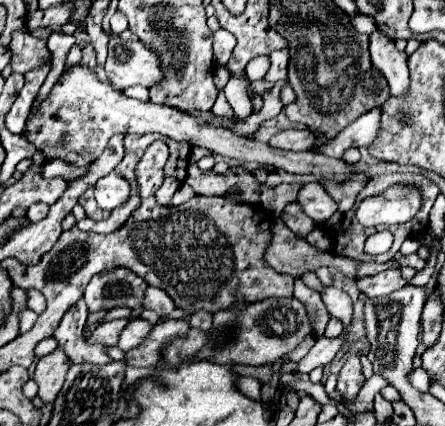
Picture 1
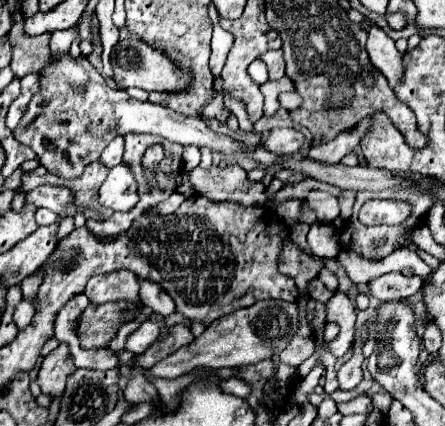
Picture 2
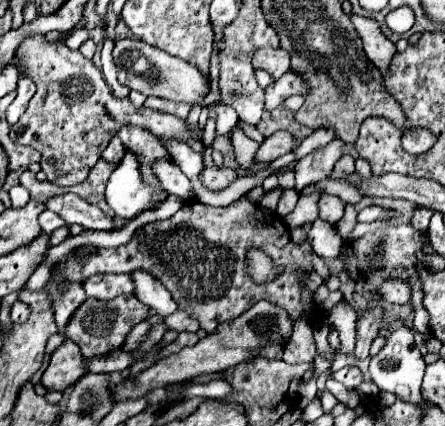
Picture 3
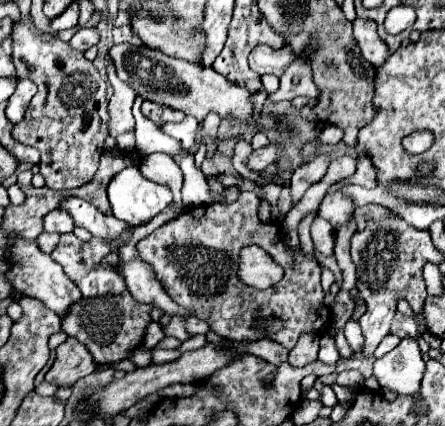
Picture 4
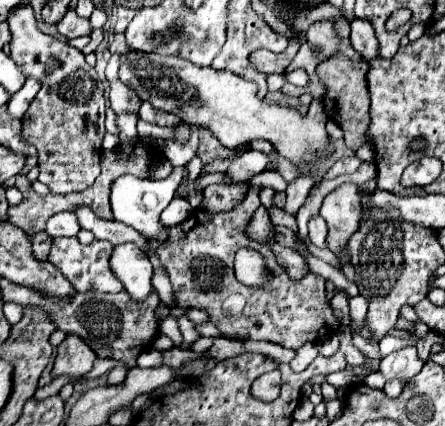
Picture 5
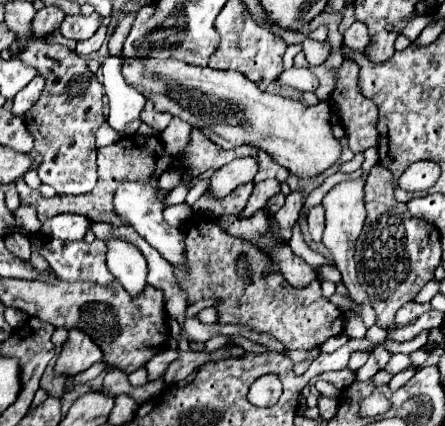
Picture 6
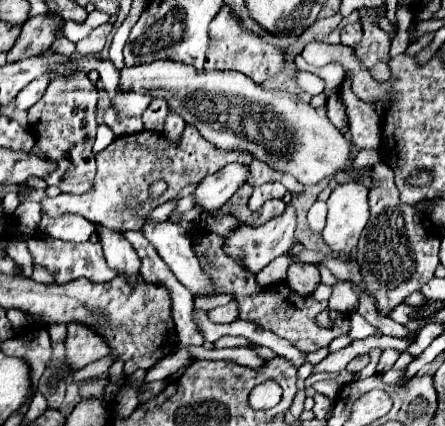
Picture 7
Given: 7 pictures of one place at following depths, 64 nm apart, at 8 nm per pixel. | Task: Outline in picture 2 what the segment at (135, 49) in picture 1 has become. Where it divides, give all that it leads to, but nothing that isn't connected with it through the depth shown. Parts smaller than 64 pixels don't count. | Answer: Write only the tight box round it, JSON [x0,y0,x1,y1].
[110,38,190,92]

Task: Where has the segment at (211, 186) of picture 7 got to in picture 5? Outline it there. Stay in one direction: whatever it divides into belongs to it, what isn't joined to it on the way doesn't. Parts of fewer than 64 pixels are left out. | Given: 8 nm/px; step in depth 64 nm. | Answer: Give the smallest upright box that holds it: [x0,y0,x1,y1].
[228,150,268,182]

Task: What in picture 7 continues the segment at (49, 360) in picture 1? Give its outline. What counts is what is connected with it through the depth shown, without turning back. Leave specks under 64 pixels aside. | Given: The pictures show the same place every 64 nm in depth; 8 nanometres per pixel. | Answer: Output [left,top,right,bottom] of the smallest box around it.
[64,324,110,370]

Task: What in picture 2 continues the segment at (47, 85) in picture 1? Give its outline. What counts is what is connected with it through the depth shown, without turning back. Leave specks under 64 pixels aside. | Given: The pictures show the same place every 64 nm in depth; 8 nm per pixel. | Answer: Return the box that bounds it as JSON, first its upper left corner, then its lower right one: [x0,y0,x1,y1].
[50,28,78,60]

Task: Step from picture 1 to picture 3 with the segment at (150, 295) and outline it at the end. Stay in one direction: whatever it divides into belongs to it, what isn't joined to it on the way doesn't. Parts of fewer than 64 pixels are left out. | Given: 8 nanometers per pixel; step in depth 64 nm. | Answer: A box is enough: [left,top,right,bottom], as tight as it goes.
[132,272,178,317]

